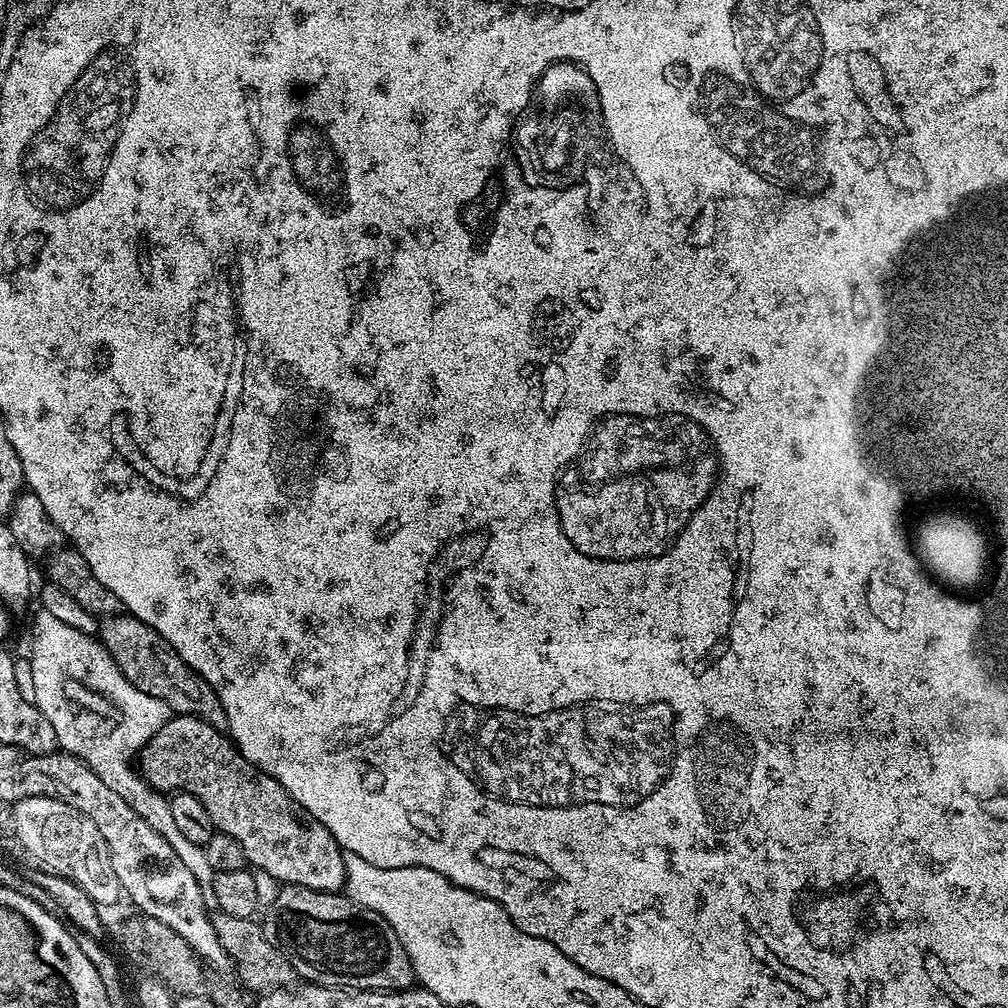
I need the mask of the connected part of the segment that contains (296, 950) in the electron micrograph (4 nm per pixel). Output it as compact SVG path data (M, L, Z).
M295 886L281 887L273 904L263 913L266 938L291 964L301 981L327 988L363 988L365 990L403 990L417 983L416 971L394 930L374 910L355 904L340 892L319 892Z

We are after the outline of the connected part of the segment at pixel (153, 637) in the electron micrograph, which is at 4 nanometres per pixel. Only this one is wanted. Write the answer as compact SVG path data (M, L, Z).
M131 614L105 616L98 624L98 640L103 644L110 658L117 664L118 670L130 683L165 704L169 713L182 716L196 716L210 726L224 730L228 727L226 710L218 694L193 668L158 634L158 630L148 627Z

